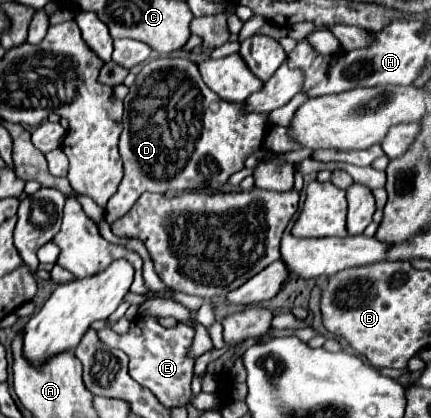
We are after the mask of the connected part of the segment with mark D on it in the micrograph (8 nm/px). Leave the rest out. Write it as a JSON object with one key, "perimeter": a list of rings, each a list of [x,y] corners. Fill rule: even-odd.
{"perimeter":[[[238,40],[226,42],[212,52],[212,58],[220,60],[204,60],[198,64],[200,70],[182,56],[156,58],[140,70],[124,98],[124,130],[120,136],[124,178],[106,206],[112,216],[128,214],[142,192],[164,194],[204,186],[220,190],[228,176],[242,170],[246,158],[262,148],[266,128],[270,128],[268,112],[248,112],[242,102],[262,90],[264,82],[248,70],[240,54],[234,54],[238,50]]]}

